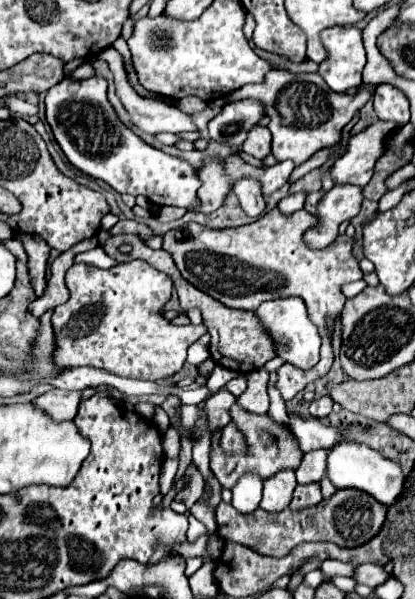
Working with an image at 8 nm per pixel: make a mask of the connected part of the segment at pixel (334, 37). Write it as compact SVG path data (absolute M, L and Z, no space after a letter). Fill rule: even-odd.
M334 26L322 30L322 42L328 50L328 60L320 64L318 74L330 90L346 92L362 82L362 68L366 66L366 50L362 44L362 30L356 26Z

